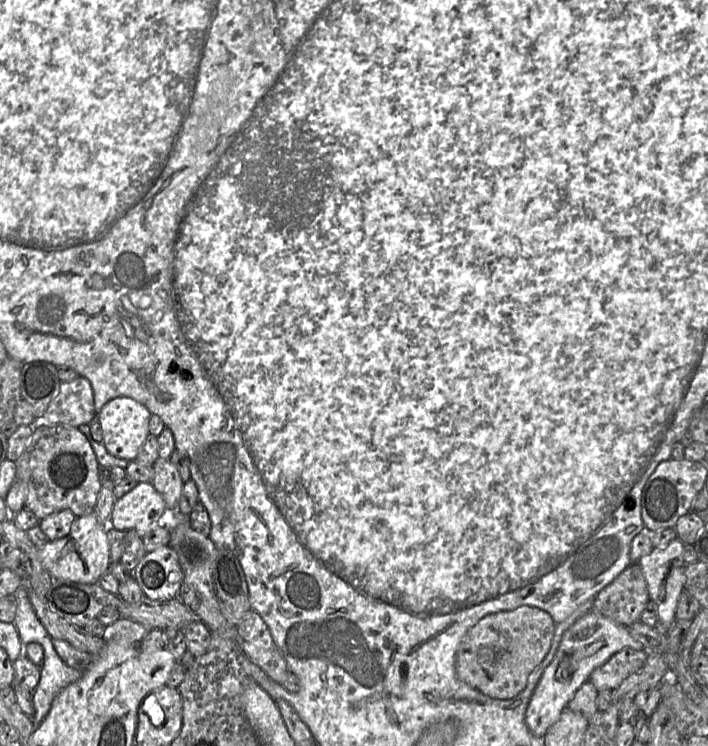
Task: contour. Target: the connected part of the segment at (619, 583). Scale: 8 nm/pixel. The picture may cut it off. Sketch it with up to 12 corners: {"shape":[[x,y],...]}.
{"shape":[[630,565],[593,598],[591,611],[630,626],[650,603]]}

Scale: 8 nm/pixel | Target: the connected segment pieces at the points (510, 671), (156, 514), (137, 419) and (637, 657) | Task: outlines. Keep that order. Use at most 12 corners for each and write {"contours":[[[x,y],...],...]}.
{"contours":[[[530,606],[489,614],[458,645],[457,678],[511,699],[556,623]],[[152,483],[114,503],[110,525],[143,537],[166,511]],[[117,397],[98,414],[102,443],[134,461],[151,411]],[[624,648],[596,668],[588,682],[617,689],[640,671],[649,653]]]}

